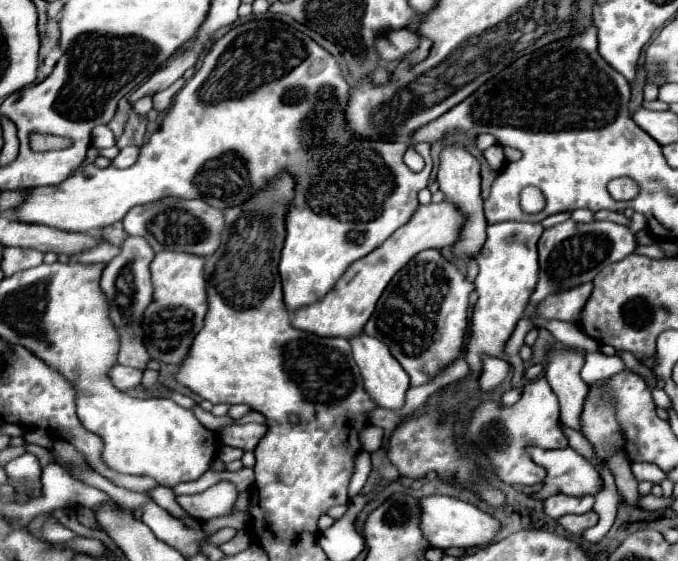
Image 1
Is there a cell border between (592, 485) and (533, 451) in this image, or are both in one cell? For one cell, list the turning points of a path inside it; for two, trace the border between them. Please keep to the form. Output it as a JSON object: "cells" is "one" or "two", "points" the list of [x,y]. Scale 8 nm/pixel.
{"cells":"one","points":[[564,459],[539,457]]}

